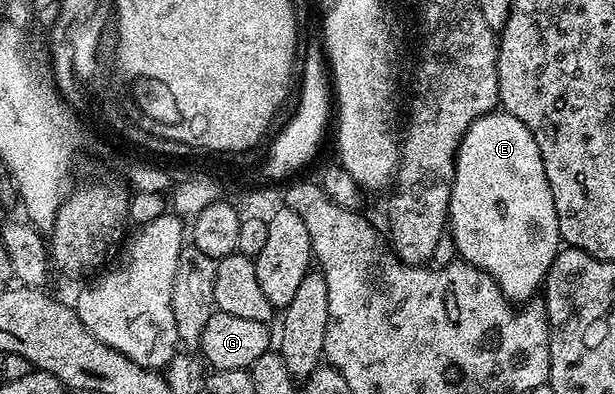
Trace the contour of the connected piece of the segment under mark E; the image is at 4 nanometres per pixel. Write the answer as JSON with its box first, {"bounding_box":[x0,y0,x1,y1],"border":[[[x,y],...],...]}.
{"bounding_box":[447,112,562,303],"border":[[[493,112],[470,124],[456,151],[456,175],[448,201],[447,221],[450,234],[452,230],[452,238],[456,241],[456,250],[460,253],[457,255],[469,266],[485,270],[509,302],[527,303],[535,295],[532,293],[543,287],[550,264],[554,264],[562,249],[562,239],[554,196],[546,180],[546,168],[542,164],[538,144],[522,120],[507,112]]]}

